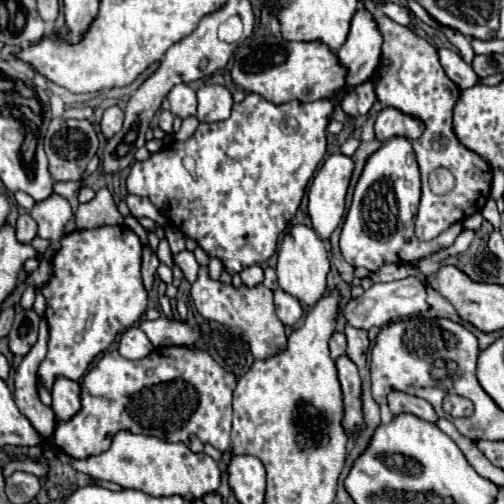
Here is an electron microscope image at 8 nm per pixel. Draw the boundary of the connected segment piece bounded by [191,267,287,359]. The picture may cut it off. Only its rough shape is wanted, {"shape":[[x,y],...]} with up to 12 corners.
{"shape":[[209,279],[191,287],[205,319],[243,331],[255,359],[287,347],[265,285],[233,289]]}

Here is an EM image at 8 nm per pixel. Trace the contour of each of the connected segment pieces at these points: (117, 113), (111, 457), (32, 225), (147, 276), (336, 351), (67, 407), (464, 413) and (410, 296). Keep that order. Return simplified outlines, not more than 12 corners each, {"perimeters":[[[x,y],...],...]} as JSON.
{"perimeters":[[[105,109],[101,133],[111,139],[123,127],[123,111]],[[119,431],[105,453],[69,459],[89,477],[195,501],[221,469],[183,443]],[[27,213],[19,215],[15,229],[21,243],[37,237],[37,223]],[[143,249],[143,287],[151,291],[159,267],[157,255]],[[335,331],[329,349],[331,357],[345,355],[347,339],[341,331]],[[57,379],[51,391],[57,423],[81,411],[81,385]],[[447,395],[443,407],[451,417],[469,417],[473,403]],[[407,277],[373,283],[343,313],[353,327],[383,327],[429,309]]]}

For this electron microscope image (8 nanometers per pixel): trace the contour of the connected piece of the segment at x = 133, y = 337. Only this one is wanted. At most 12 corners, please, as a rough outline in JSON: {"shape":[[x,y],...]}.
{"shape":[[139,327],[121,335],[119,353],[125,359],[143,359],[153,351]]}

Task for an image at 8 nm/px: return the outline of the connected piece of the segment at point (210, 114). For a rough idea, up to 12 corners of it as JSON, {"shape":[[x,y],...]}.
{"shape":[[221,85],[197,91],[197,119],[223,121],[231,115],[233,97]]}

